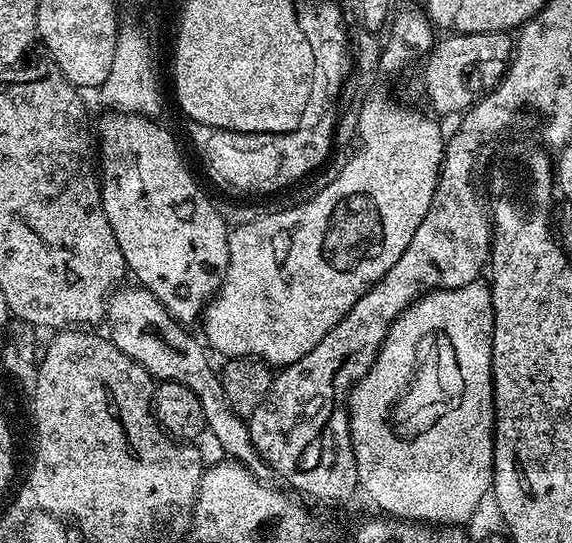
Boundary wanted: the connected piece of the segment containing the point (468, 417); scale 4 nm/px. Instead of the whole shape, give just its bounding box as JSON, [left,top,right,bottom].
[347,281,496,525]

